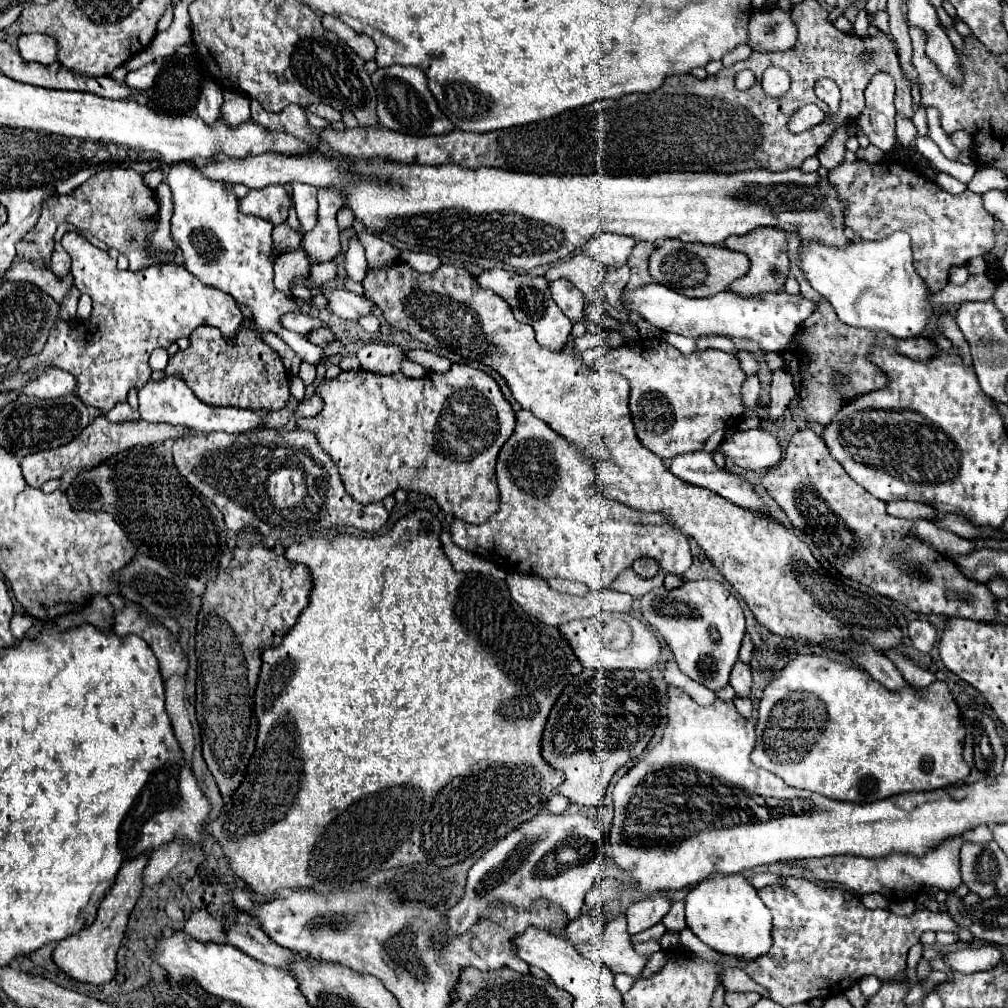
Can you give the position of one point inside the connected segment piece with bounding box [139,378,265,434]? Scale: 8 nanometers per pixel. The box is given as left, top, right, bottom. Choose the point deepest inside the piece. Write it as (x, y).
(170, 401)

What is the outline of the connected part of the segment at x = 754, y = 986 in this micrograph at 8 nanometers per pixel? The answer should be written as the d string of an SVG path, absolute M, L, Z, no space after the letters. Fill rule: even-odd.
M727 970L723 974L723 986L727 992L759 992L761 996L767 996L767 992L757 984L757 982L751 982L751 978L743 972L743 970Z

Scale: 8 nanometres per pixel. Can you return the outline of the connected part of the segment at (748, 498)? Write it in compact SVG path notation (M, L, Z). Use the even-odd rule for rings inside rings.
M699 450L699 452L687 452L687 454L683 454L683 456L679 454L677 458L671 460L669 470L671 470L675 476L679 476L681 480L685 480L685 482L689 482L689 484L693 484L693 486L707 488L707 490L711 490L711 492L715 492L715 494L719 494L719 496L723 496L723 498L735 502L737 506L743 506L745 510L755 510L757 514L767 514L767 516L769 516L763 498L761 498L761 496L757 494L757 490L747 482L747 478L743 478L743 476L731 472L729 468L719 468L719 466L715 464L711 452Z

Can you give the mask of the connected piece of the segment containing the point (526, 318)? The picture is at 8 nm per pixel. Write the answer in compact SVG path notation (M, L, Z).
M495 268L495 270L487 270L481 276L477 276L479 284L487 290L493 290L495 294L499 294L513 310L513 316L523 322L533 326L535 334L537 334L537 342L545 348L551 350L561 350L565 346L565 340L571 334L571 320L559 310L559 306L555 304L551 292L549 292L549 282L541 276L531 276L531 274L517 274L513 270L505 270L505 268Z

